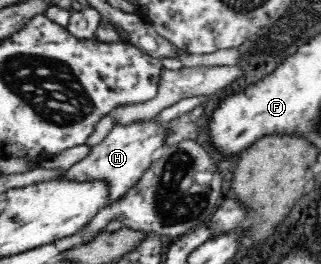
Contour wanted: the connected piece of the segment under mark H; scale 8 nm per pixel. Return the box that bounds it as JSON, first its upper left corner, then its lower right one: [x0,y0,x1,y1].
[64,117,172,204]

